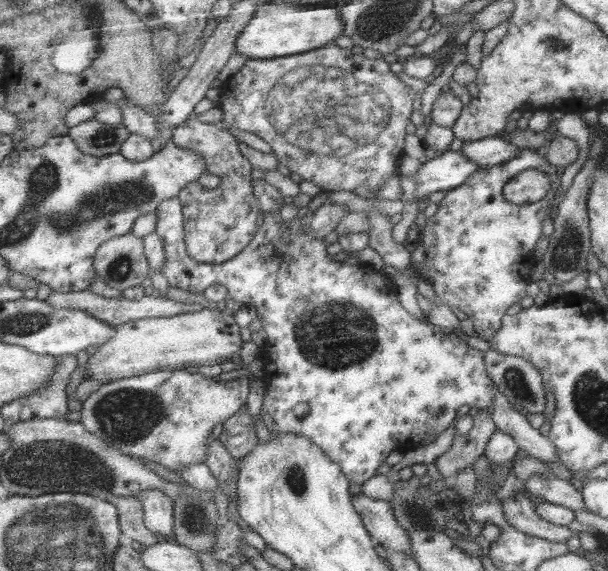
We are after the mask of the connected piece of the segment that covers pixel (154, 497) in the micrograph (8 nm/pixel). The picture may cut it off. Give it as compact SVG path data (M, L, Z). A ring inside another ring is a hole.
M157 488L143 490L137 496L145 508L146 527L158 537L175 537L175 500Z

